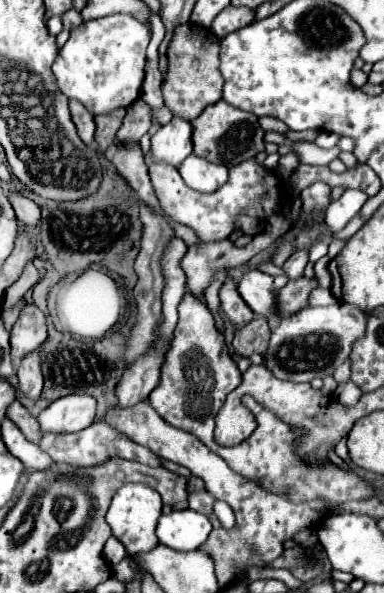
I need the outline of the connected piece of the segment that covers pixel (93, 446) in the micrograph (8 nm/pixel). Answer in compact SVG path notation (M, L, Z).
M94 422L88 428L74 432L74 434L42 434L40 438L40 450L44 450L54 462L66 462L72 466L94 466L102 464L108 458L124 458L124 460L136 460L140 464L148 466L160 466L160 460L156 454L152 454L148 448L132 442L126 434L118 432L116 428L108 426L106 422Z

